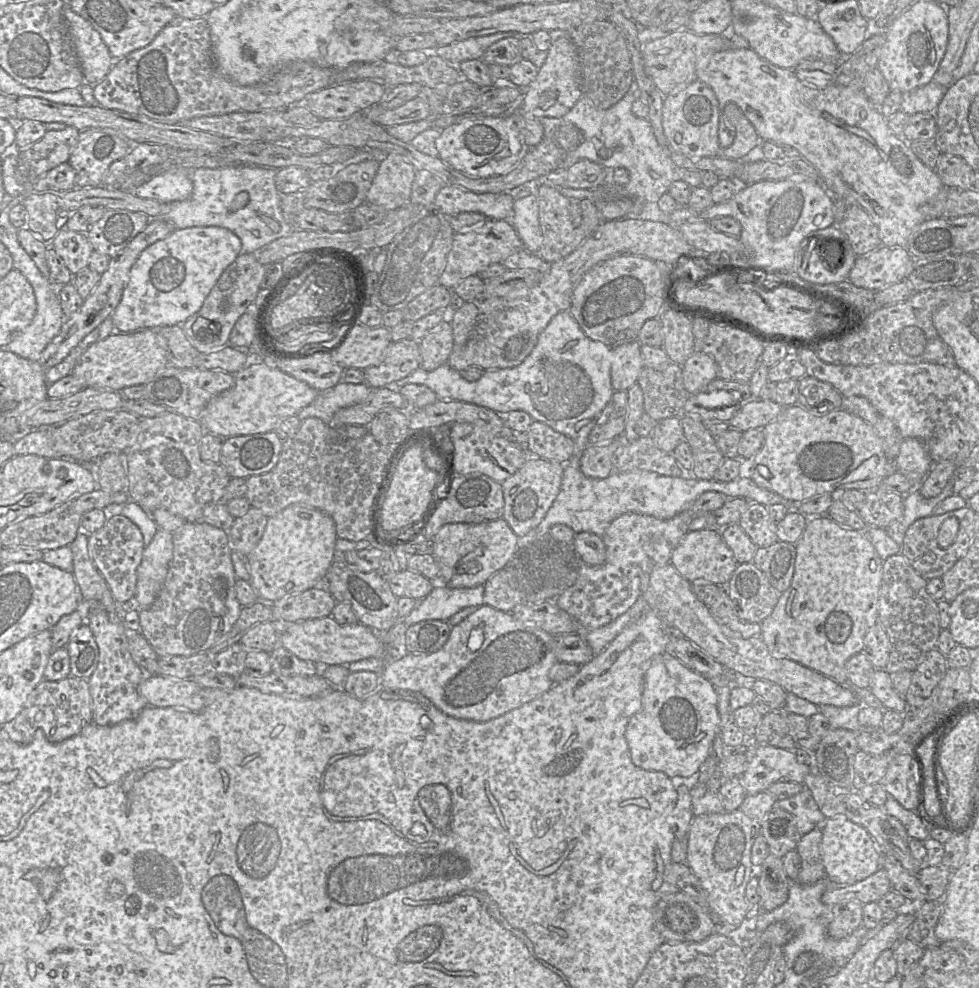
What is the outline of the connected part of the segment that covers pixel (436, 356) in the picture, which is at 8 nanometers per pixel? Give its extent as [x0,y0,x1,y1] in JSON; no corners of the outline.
[418,316,454,371]

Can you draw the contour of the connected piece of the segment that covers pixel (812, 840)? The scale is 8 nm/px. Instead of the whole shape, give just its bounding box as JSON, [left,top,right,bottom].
[796,827,826,885]

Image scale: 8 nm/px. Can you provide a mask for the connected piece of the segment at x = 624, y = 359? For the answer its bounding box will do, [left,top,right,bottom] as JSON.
[611,340,644,391]

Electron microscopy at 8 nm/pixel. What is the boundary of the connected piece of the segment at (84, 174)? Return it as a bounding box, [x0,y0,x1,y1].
[68,129,133,188]

